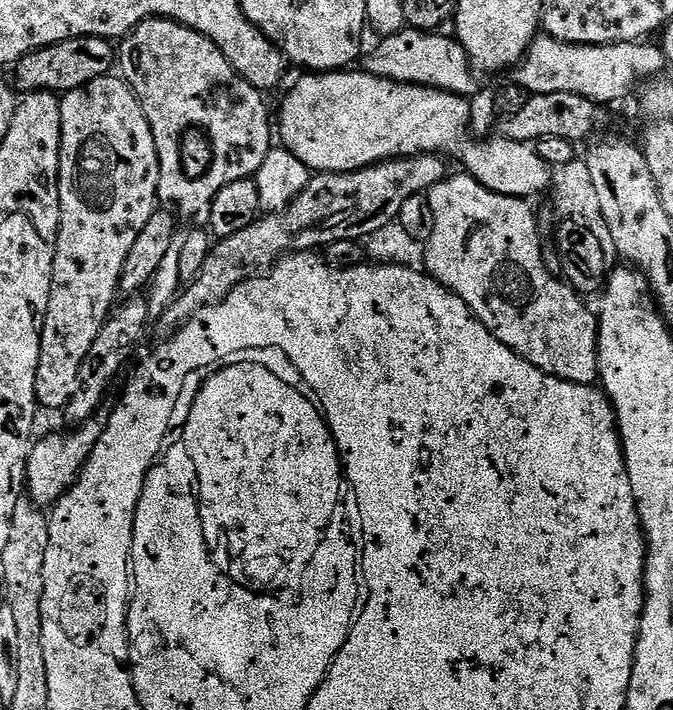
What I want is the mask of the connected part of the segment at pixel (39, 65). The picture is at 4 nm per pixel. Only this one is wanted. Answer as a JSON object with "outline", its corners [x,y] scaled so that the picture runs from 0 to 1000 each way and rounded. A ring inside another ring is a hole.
{"outline":[[[116,51],[94,56],[91,62],[76,62],[58,73],[46,73],[28,86],[30,107],[49,127],[70,127],[94,132],[110,124],[122,124],[147,107],[159,107],[174,94],[175,73],[166,69],[168,58],[153,51]]]}

